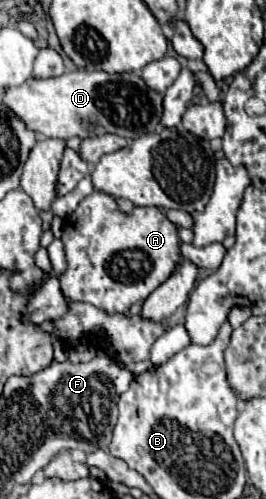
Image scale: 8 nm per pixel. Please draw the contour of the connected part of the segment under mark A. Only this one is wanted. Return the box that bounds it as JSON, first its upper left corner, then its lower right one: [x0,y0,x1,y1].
[58,190,182,314]

